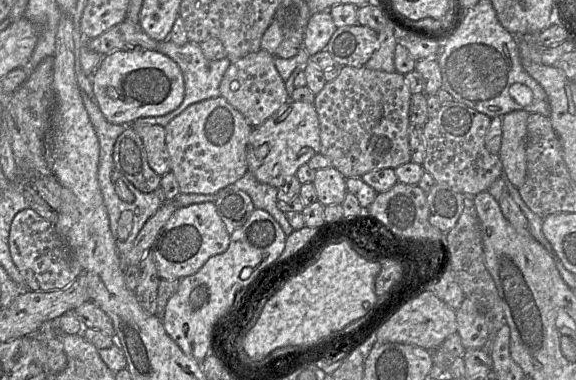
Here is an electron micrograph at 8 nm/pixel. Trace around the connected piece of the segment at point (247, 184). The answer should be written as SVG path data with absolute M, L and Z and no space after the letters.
M247 171L241 179L224 189L238 189L246 192L251 197L255 208L265 210L272 215L286 236L295 231L289 224L285 213L277 207L278 188L259 182L250 171Z

